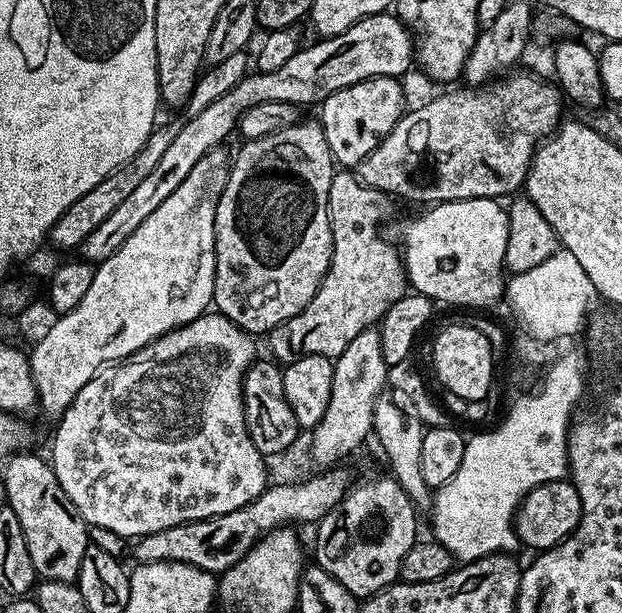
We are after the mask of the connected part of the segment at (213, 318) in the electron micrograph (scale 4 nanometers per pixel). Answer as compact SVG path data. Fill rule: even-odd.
M211 310L198 316L193 322L157 338L147 344L140 352L134 352L118 365L119 368L111 376L107 384L106 371L100 370L73 398L73 402L58 417L55 428L55 441L51 444L49 463L57 474L57 482L61 482L61 490L69 494L69 502L77 506L83 521L91 528L113 530L113 534L124 538L138 538L157 534L157 530L165 530L169 526L188 524L190 520L204 520L221 514L229 514L229 510L241 510L249 502L253 502L269 486L267 480L268 461L253 444L249 430L245 426L245 410L243 409L243 376L256 359L255 344L250 335L236 326L232 320L226 320L218 311Z

